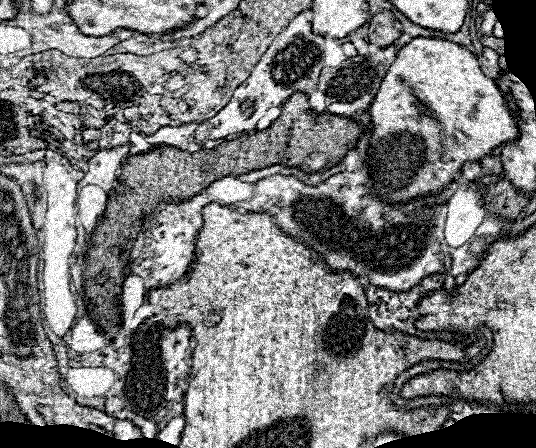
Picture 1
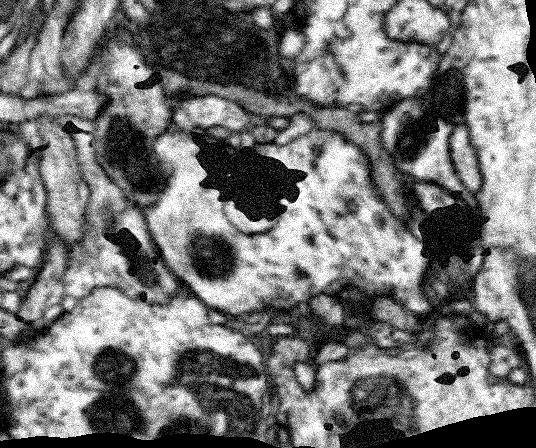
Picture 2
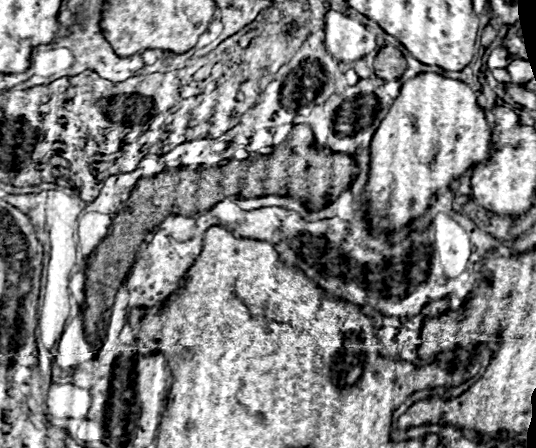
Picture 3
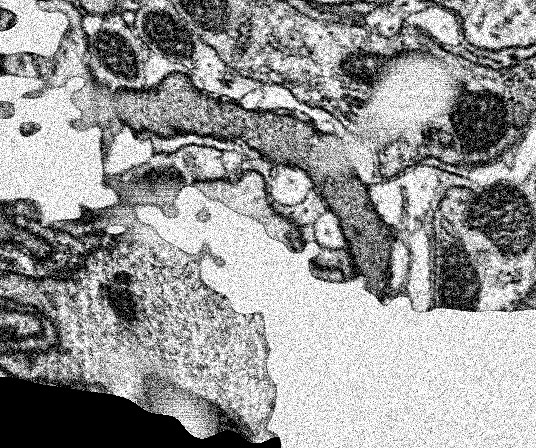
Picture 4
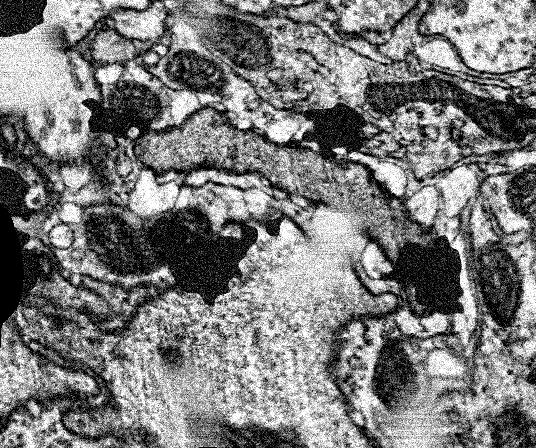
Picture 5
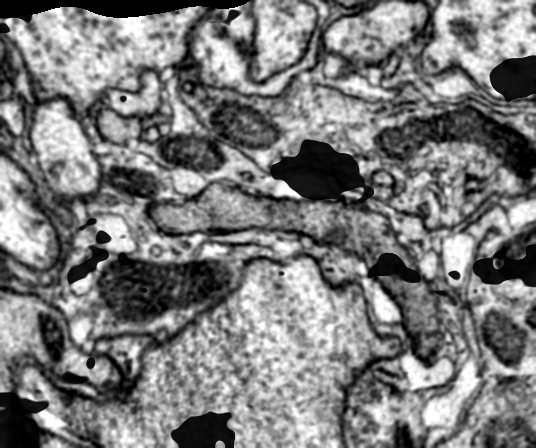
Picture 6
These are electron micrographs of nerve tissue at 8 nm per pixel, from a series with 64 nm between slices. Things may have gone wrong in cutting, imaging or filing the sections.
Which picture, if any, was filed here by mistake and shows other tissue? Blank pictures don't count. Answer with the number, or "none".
2

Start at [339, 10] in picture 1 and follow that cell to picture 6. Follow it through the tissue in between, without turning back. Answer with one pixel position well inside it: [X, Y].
[144, 104]

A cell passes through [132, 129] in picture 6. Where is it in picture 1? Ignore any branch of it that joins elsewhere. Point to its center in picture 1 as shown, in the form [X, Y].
[385, 28]

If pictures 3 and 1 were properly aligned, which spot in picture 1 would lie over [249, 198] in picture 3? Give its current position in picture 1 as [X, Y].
[246, 170]

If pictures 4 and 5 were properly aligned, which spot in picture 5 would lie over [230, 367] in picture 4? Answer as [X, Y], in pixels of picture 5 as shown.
[286, 396]

